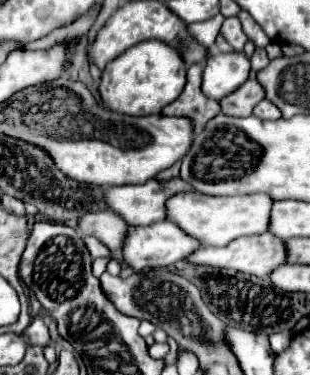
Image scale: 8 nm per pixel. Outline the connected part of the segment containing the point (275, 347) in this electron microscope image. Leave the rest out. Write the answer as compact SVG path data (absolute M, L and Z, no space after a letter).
M285 332L285 334L271 334L269 336L269 344L271 344L271 350L277 354L279 350L283 350L285 346L289 346L289 342L291 342L291 336L289 336L289 332Z

